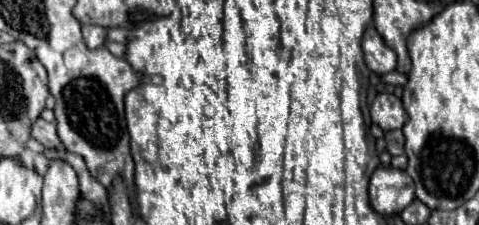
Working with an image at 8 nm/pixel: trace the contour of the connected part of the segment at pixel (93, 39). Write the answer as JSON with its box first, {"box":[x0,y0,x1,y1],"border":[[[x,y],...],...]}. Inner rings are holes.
{"box":[83,25,107,49],"border":[[[85,25],[83,27],[83,39],[85,39],[85,45],[89,49],[99,49],[99,47],[105,47],[107,31],[99,25]]]}

